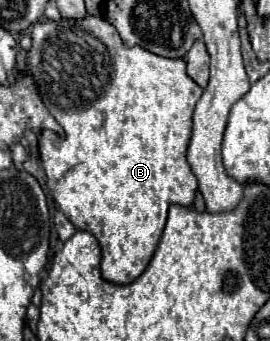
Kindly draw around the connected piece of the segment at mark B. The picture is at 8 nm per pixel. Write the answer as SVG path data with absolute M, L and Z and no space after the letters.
M87 16L83 20L61 18L57 22L53 22L53 20L37 22L37 24L33 24L31 40L33 40L33 46L31 46L29 56L27 56L27 72L35 78L35 82L39 86L39 94L43 98L43 104L47 106L51 116L59 122L59 126L63 126L63 132L65 132L65 136L55 136L55 132L51 132L51 130L43 130L39 134L39 158L41 158L41 166L43 166L47 177L47 188L49 188L51 196L55 198L59 210L73 222L73 226L79 230L87 230L87 232L95 234L95 238L99 240L101 254L103 254L103 258L101 258L103 278L109 282L115 282L115 284L129 284L135 278L139 278L143 274L143 270L147 268L147 264L149 264L149 260L151 260L151 256L159 244L159 238L163 234L163 226L167 220L167 208L171 204L191 206L195 200L197 178L195 178L195 174L187 162L187 146L189 146L189 138L191 138L193 106L201 98L203 90L187 76L185 60L163 58L163 56L157 56L149 50L143 50L141 46L133 46L133 48L123 46L117 30L101 16Z

